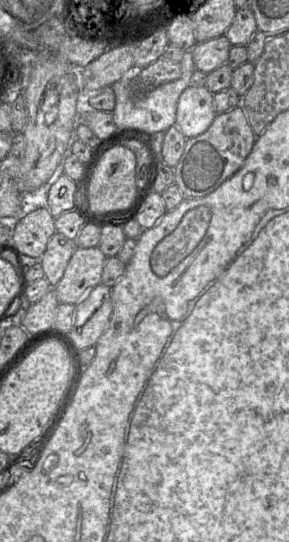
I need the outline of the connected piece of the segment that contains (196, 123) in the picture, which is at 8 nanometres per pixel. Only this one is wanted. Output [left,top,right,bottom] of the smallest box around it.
[175,85,216,138]

